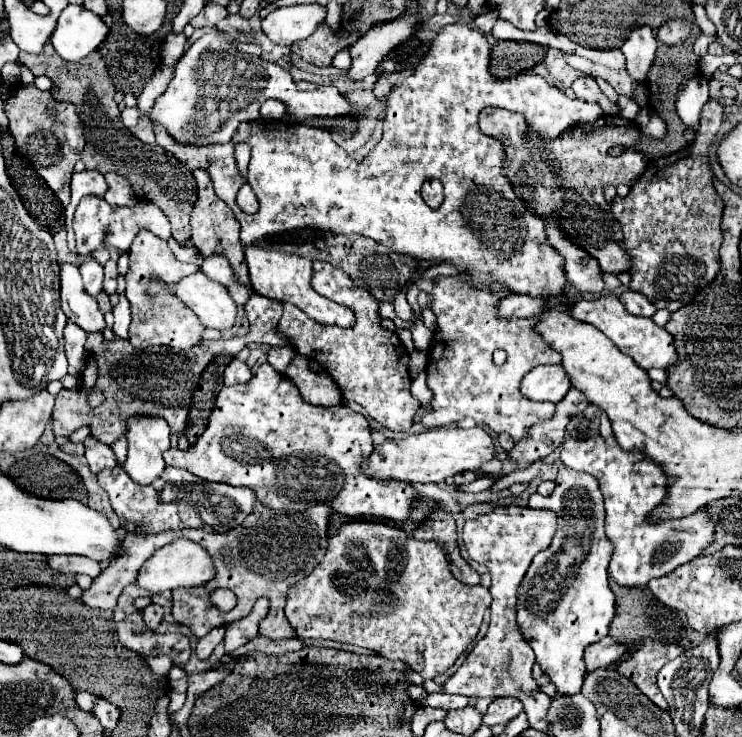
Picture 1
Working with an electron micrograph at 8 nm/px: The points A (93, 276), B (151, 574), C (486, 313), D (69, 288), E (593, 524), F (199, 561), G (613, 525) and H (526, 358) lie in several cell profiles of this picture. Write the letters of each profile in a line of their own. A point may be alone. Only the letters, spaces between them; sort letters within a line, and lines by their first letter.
A
B F
C H
D
E
G

